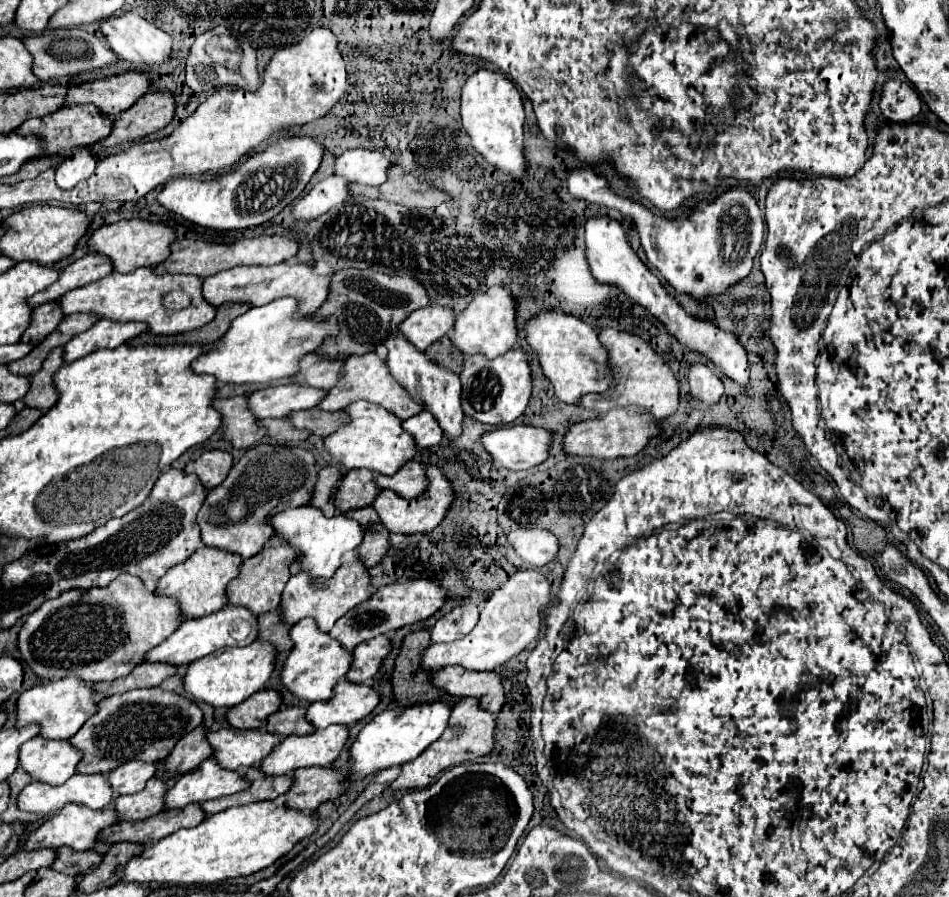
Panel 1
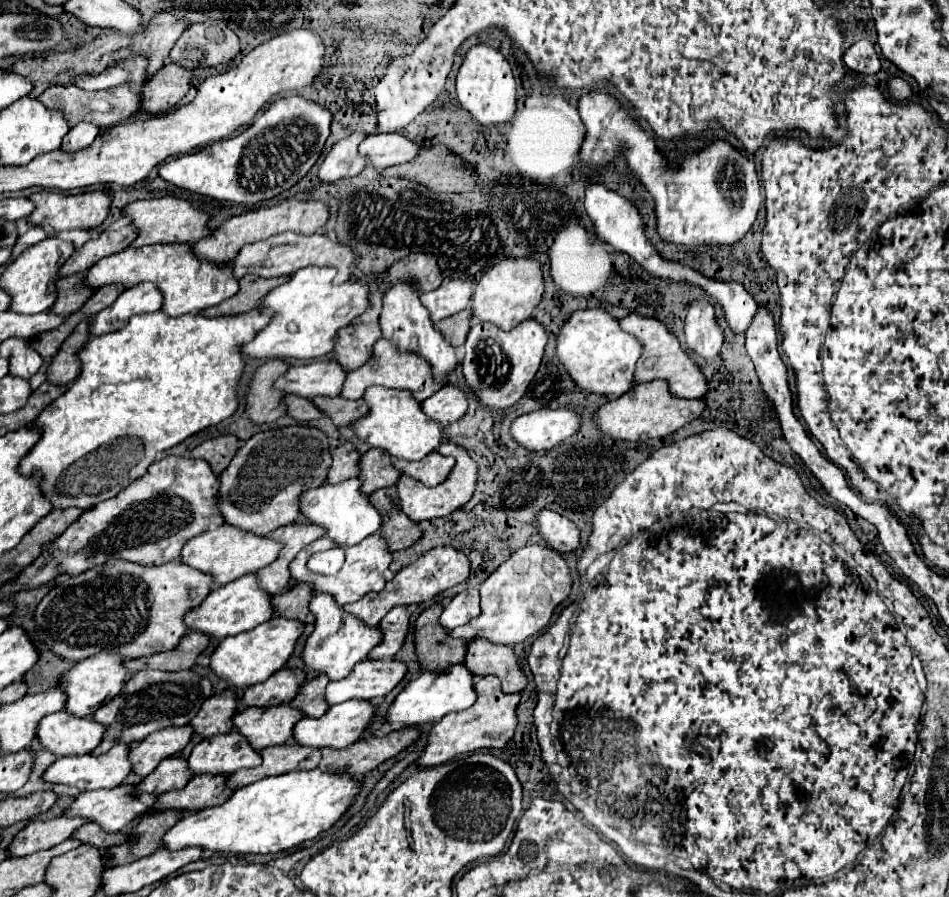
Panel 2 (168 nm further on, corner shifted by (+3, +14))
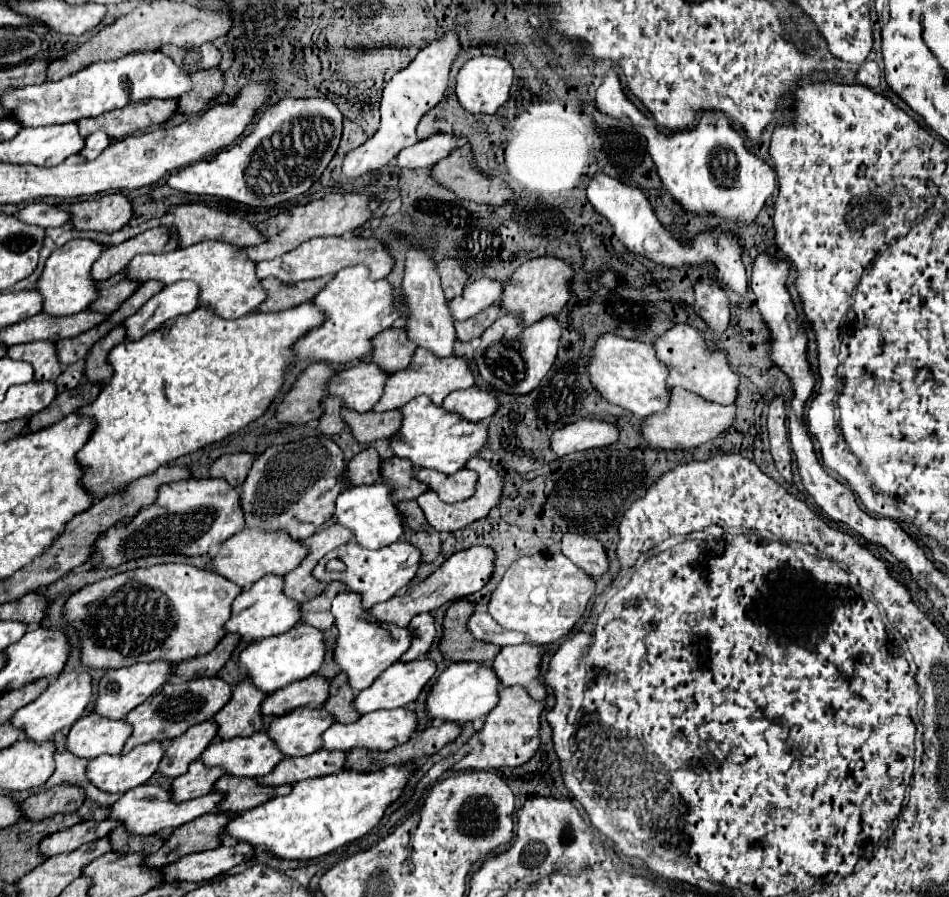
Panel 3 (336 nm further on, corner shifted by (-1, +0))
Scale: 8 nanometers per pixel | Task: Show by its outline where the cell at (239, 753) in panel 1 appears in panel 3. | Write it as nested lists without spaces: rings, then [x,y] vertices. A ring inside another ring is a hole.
[[[298,708],[270,722],[266,734],[278,746],[282,756],[308,756],[322,748],[320,736],[332,724],[322,708]]]

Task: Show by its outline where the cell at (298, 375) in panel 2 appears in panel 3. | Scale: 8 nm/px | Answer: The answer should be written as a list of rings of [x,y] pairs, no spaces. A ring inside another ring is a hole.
[[[358,364],[334,374],[326,390],[328,396],[338,396],[344,408],[368,412],[378,402],[378,396],[382,396],[382,382],[386,382],[386,374],[374,364]]]

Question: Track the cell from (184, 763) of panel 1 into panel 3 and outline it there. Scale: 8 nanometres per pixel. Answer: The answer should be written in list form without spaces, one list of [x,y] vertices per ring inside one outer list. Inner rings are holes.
[[[242,680],[232,690],[228,704],[214,716],[220,740],[232,740],[236,736],[252,736],[264,730],[260,702],[266,694],[258,692],[250,680]]]

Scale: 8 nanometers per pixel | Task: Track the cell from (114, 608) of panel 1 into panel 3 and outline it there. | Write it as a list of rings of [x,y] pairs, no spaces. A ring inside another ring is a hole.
[[[158,564],[150,568],[136,568],[74,592],[62,610],[68,622],[80,634],[80,662],[86,668],[124,668],[138,662],[184,662],[208,654],[224,636],[224,624],[230,618],[230,604],[242,592],[230,580],[188,564]]]

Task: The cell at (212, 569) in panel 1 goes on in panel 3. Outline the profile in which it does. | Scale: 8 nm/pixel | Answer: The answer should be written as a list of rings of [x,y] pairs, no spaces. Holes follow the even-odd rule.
[[[244,528],[242,532],[234,534],[222,544],[222,550],[210,560],[208,568],[216,574],[222,574],[224,578],[238,584],[240,588],[246,588],[248,584],[254,584],[268,574],[276,574],[276,576],[288,574],[298,566],[298,562],[302,562],[304,556],[306,556],[306,548],[302,548],[300,542],[292,540],[286,532],[264,532],[264,530]]]

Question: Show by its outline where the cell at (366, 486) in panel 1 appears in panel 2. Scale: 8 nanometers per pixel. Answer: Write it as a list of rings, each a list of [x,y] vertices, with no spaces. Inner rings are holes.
[[[370,448],[362,454],[360,460],[360,478],[362,478],[362,492],[372,494],[380,488],[394,486],[400,480],[400,472],[392,466],[392,456],[382,452],[380,448]]]

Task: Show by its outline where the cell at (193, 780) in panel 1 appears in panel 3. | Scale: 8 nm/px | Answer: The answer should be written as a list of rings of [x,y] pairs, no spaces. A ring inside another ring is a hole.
[[[256,732],[248,738],[212,742],[200,760],[204,766],[222,768],[230,776],[260,778],[272,772],[282,754],[264,732]]]

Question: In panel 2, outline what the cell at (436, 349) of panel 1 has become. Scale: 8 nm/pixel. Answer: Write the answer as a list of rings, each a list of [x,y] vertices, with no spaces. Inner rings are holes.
[[[466,308],[466,310],[462,310],[462,312],[446,318],[446,320],[440,320],[436,326],[444,332],[446,340],[448,340],[454,348],[458,348],[458,346],[462,346],[464,340],[466,340],[466,334],[468,334],[468,330],[470,330],[470,320],[472,320],[470,308]]]

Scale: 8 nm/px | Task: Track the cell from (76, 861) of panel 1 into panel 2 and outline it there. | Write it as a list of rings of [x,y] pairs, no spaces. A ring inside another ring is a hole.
[[[88,822],[84,824],[80,830],[74,832],[74,838],[78,838],[80,842],[84,844],[92,844],[100,850],[106,850],[106,848],[112,848],[112,846],[118,846],[118,844],[124,844],[124,840],[128,838],[126,834],[112,834],[112,832],[106,832],[102,828],[98,828],[98,824],[94,822]]]

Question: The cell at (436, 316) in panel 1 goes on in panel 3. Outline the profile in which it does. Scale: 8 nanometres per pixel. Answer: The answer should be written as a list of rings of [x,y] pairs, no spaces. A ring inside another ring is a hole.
[[[488,278],[468,282],[464,286],[464,292],[458,298],[448,302],[448,310],[454,322],[464,322],[476,316],[478,312],[482,312],[486,306],[496,304],[500,298],[500,292],[502,292],[502,286]]]

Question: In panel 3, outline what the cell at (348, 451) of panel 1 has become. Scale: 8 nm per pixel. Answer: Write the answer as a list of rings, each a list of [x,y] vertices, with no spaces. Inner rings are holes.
[[[418,396],[398,408],[402,414],[400,430],[390,438],[390,448],[398,458],[410,460],[416,468],[432,468],[444,474],[454,474],[464,468],[466,460],[474,456],[486,444],[486,428],[464,420],[454,412],[444,412],[440,406],[434,406],[430,398]]]

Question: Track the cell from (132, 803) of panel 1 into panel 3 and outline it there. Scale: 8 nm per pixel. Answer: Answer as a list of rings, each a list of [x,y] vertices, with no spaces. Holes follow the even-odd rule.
[[[194,760],[188,766],[188,772],[174,778],[172,786],[170,786],[170,794],[174,802],[182,802],[182,800],[192,800],[198,796],[204,796],[212,790],[214,782],[222,776],[222,770],[206,770],[206,766],[202,766],[200,760]]]

